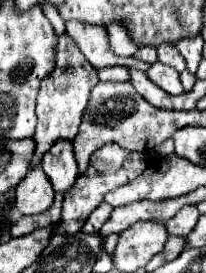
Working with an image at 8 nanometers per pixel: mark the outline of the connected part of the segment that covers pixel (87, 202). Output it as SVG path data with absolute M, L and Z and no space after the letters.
M105 144L101 146L93 156L91 156L91 164L89 168L77 178L75 186L65 192L65 202L63 202L63 216L59 222L57 232L61 234L77 234L83 224L85 218L89 218L89 214L103 202L103 196L119 186L129 184L133 178L141 176L145 166L149 166L149 158L141 152L129 152L117 144Z

